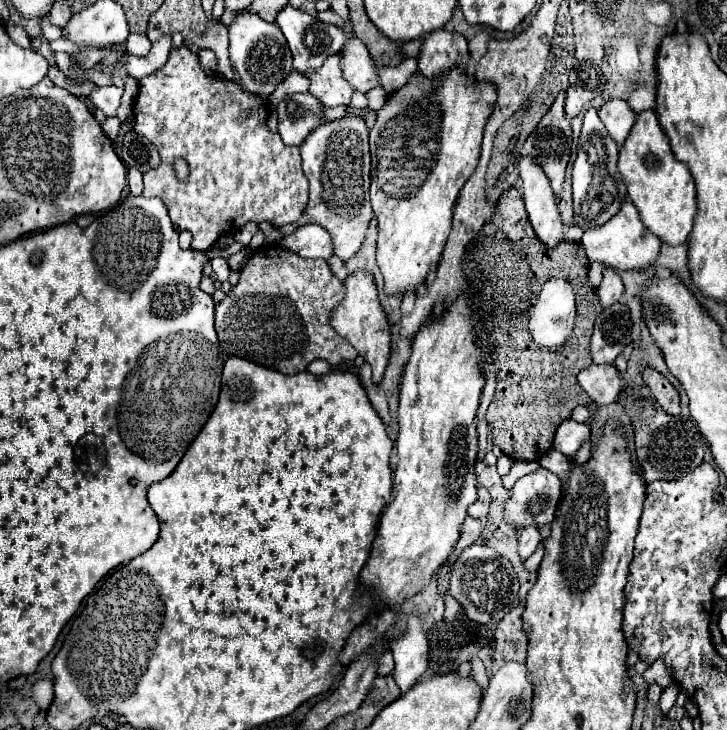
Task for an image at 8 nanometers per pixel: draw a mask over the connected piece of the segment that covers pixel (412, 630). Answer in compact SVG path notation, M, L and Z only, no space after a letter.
M418 616L408 618L406 632L390 642L390 650L392 654L398 654L394 656L394 676L402 694L406 694L428 670L428 642Z

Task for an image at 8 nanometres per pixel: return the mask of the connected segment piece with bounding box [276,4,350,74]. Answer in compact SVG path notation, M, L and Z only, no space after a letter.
M288 4L288 8L284 8L280 12L280 16L276 18L276 24L280 26L282 34L286 36L286 42L290 46L292 56L294 56L294 70L300 74L308 74L310 70L318 70L326 62L326 58L340 52L344 42L350 38L350 34L344 28L320 22L318 18L314 18L302 10L296 10L290 4Z

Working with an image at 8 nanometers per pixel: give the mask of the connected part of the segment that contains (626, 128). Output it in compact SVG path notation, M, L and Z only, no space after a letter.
M620 98L608 100L600 108L598 114L600 114L600 120L604 122L608 134L612 136L612 140L618 146L622 146L626 136L628 136L628 132L630 132L630 128L632 128L632 124L634 124L634 120L636 120L636 114L628 108L626 100L620 100Z

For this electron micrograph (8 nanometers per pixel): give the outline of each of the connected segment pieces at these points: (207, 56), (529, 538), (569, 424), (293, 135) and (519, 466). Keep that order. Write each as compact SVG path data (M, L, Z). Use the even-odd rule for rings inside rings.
M200 50L198 52L198 58L200 58L200 66L206 74L212 74L212 76L218 76L218 70L216 70L216 54L210 52L210 50Z
M530 524L530 526L524 526L520 528L520 542L518 542L518 554L522 558L528 558L536 546L540 542L540 532L538 532L538 526L536 524Z
M566 420L560 424L554 436L554 448L562 452L564 456L574 458L576 452L582 448L584 442L590 442L592 438L592 428L588 424L580 424L576 420Z
M292 94L286 96L278 108L278 130L284 140L284 144L298 146L302 140L318 126L320 110L318 100L312 94Z
M518 460L518 462L514 462L512 470L502 478L504 488L506 488L506 490L510 490L510 488L512 488L512 482L516 482L520 476L524 476L524 474L528 474L528 472L534 472L538 466L540 466L538 462L520 462L520 460Z

